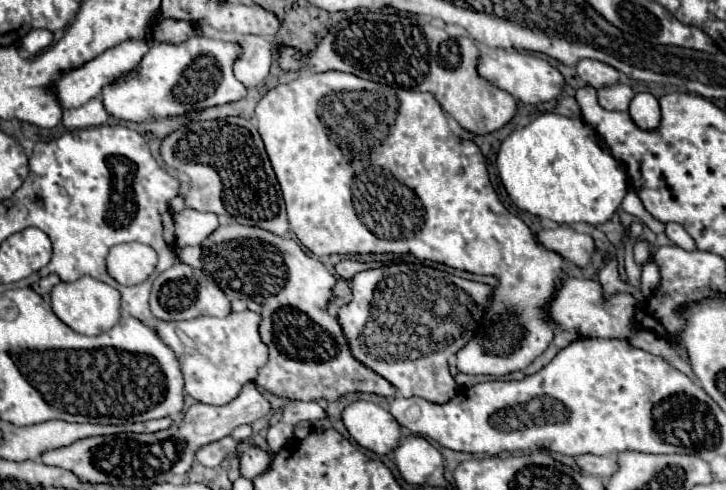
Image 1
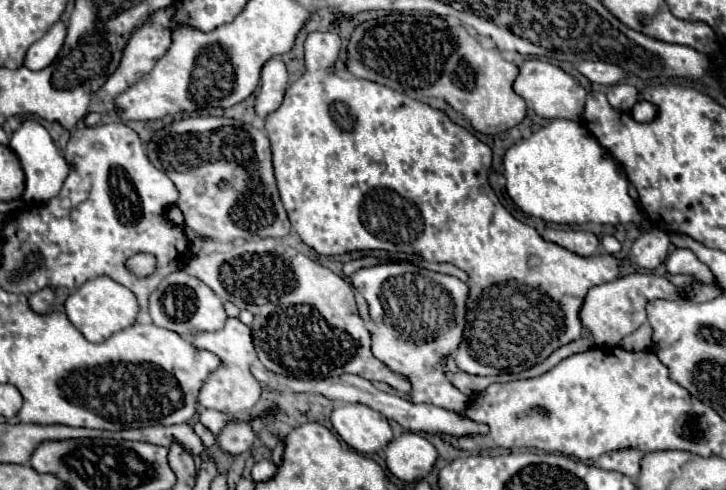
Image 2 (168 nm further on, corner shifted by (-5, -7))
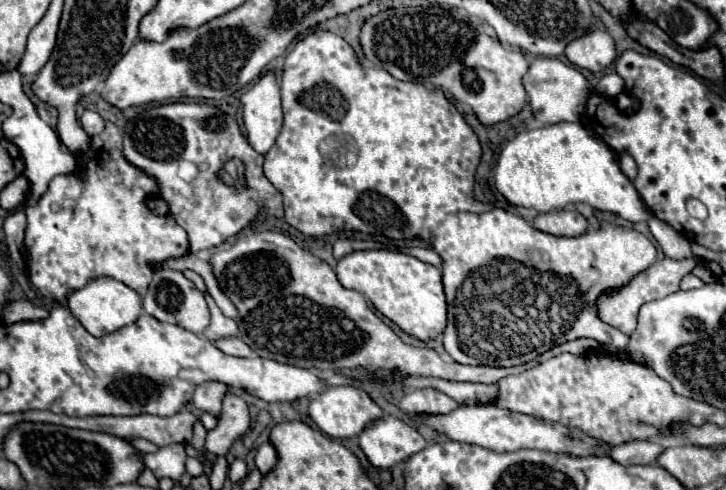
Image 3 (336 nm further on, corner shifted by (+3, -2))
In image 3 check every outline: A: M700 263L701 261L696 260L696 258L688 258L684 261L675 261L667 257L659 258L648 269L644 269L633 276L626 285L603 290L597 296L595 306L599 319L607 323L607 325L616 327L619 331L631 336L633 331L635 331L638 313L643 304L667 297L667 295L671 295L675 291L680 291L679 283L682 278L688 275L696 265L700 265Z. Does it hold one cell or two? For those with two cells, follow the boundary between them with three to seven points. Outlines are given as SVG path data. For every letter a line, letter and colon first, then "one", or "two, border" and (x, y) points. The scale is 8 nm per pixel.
A: one

